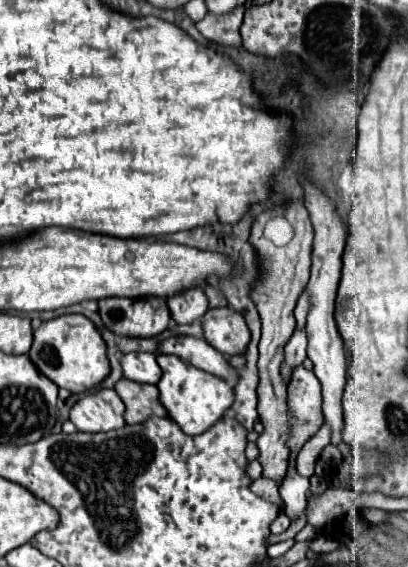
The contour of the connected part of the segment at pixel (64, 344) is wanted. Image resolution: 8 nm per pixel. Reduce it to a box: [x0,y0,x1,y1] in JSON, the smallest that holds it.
[28,314,110,394]

